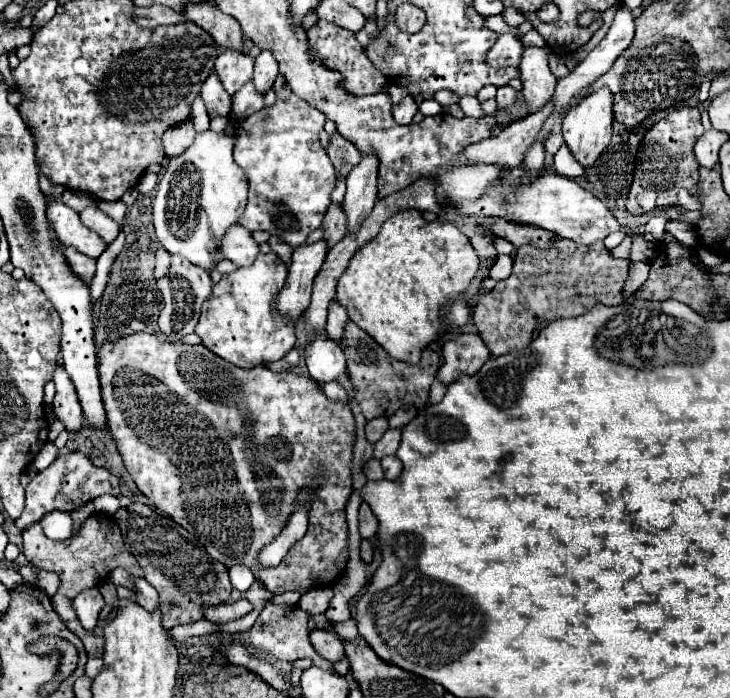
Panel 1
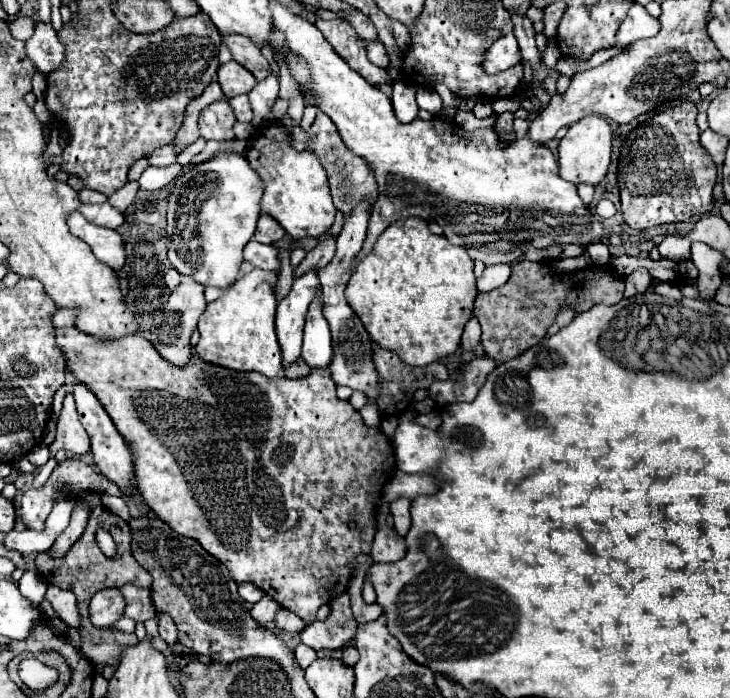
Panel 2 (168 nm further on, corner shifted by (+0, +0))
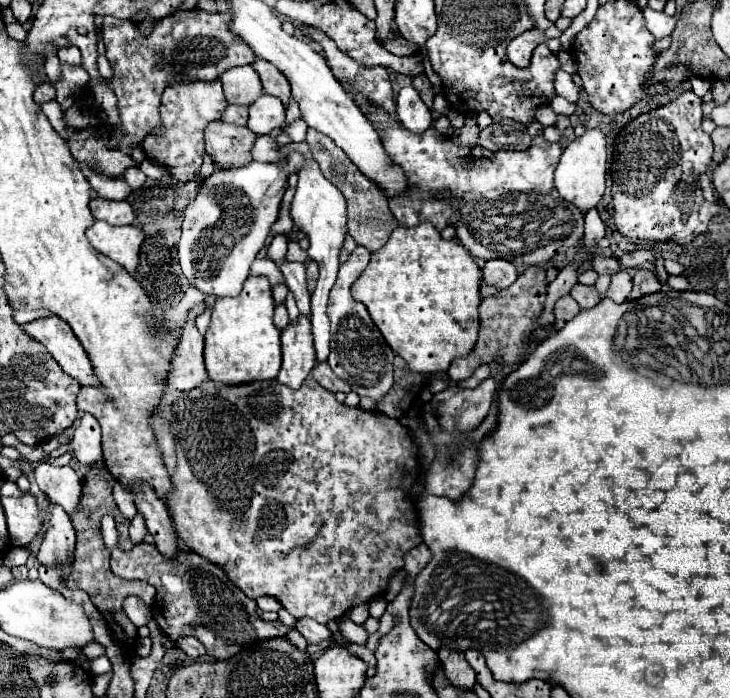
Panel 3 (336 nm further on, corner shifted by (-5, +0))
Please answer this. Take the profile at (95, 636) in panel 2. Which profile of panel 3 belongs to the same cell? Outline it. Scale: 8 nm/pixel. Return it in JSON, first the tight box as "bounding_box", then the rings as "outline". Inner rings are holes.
{"bounding_box":[66,463,156,651],"outline":[[[102,463],[94,465],[94,469],[90,469],[84,477],[84,485],[82,485],[82,497],[80,497],[80,505],[78,511],[72,519],[74,529],[78,533],[78,541],[76,541],[76,559],[72,565],[72,573],[66,579],[66,587],[68,589],[82,589],[90,595],[90,601],[98,607],[98,611],[102,613],[102,617],[106,619],[112,635],[120,641],[122,647],[126,647],[128,651],[134,649],[136,639],[138,639],[138,629],[134,623],[130,623],[130,619],[126,619],[124,611],[122,611],[122,601],[128,595],[136,595],[146,604],[153,605],[156,595],[156,590],[150,583],[146,581],[128,581],[128,579],[120,579],[110,571],[110,553],[102,543],[102,535],[100,535],[100,519],[104,513],[110,513],[116,519],[116,527],[118,531],[124,531],[124,549],[132,549],[134,545],[130,543],[128,537],[128,525],[130,521],[126,517],[120,515],[114,499],[112,499],[112,475],[108,471],[100,471]]]}

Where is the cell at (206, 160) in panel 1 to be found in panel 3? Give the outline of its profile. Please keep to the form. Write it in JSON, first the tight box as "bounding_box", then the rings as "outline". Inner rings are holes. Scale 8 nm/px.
{"bounding_box":[178,161,294,297],"outline":[[[250,161],[242,167],[216,169],[210,177],[206,177],[200,183],[196,197],[184,209],[182,237],[178,243],[178,259],[182,273],[196,289],[200,289],[202,293],[212,293],[216,297],[236,297],[242,291],[250,265],[256,259],[258,251],[264,247],[270,227],[278,219],[278,209],[282,203],[282,195],[286,191],[290,171],[294,171],[292,163],[286,169],[280,169],[272,163]]]}

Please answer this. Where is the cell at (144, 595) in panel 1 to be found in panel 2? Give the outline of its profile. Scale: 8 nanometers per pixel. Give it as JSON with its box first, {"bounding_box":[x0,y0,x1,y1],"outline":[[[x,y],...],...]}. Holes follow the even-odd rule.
{"bounding_box":[157,613,177,645],"outline":[[[157,613],[157,621],[159,621],[161,639],[163,639],[167,645],[175,645],[175,643],[177,643],[177,625],[173,623],[173,619],[171,619],[169,615]]]}

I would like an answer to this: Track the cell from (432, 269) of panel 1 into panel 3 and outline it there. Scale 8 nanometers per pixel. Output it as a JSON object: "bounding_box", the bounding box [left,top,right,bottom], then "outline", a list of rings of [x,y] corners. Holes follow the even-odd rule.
{"bounding_box":[352,223,482,373],"outline":[[[420,223],[416,227],[396,227],[388,239],[388,243],[378,251],[372,253],[372,259],[368,263],[368,267],[362,271],[362,275],[358,277],[358,281],[352,285],[352,297],[360,303],[366,305],[374,325],[380,329],[380,333],[384,335],[386,343],[392,347],[394,353],[398,353],[410,367],[410,371],[416,373],[434,373],[434,371],[446,371],[450,367],[450,363],[456,357],[466,357],[474,345],[476,345],[476,335],[478,335],[478,305],[480,305],[480,285],[482,285],[482,273],[480,267],[474,263],[474,259],[470,257],[470,253],[456,241],[456,239],[442,239],[440,233],[436,231],[436,227],[432,223]]]}

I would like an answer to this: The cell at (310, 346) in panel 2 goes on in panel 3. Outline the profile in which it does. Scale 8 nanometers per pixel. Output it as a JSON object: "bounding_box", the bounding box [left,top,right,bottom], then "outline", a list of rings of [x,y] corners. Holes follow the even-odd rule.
{"bounding_box":[290,161,348,361],"outline":[[[306,161],[306,165],[298,171],[298,185],[290,205],[290,219],[310,241],[308,257],[312,257],[320,265],[320,277],[312,293],[312,333],[314,333],[316,359],[326,361],[330,351],[330,319],[326,315],[326,305],[328,305],[328,293],[338,275],[338,267],[340,267],[338,253],[342,249],[342,241],[348,229],[346,229],[346,201],[342,193],[322,175],[316,161]]]}

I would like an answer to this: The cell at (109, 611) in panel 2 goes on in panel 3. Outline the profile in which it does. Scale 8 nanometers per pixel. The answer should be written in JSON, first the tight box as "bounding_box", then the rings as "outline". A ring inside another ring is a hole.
{"bounding_box":[122,597,150,627],"outline":[[[126,597],[122,609],[124,609],[124,613],[128,615],[128,619],[130,619],[136,627],[146,625],[146,621],[150,619],[150,607],[148,607],[142,599],[138,599],[138,597]]]}

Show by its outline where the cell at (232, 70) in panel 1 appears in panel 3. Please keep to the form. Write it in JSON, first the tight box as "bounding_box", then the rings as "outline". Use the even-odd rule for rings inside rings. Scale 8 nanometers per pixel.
{"bounding_box":[220,65,264,105],"outline":[[[250,65],[226,71],[220,81],[230,105],[252,105],[264,93],[260,77]]]}

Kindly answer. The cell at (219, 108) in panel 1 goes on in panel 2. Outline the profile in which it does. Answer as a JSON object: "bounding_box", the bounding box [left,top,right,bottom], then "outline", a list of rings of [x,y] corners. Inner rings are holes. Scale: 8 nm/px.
{"bounding_box":[199,99,235,141],"outline":[[[221,99],[219,103],[211,103],[209,107],[205,107],[205,111],[201,111],[199,129],[201,129],[201,137],[207,141],[209,139],[215,139],[215,141],[235,139],[233,125],[235,125],[235,115],[227,99]]]}

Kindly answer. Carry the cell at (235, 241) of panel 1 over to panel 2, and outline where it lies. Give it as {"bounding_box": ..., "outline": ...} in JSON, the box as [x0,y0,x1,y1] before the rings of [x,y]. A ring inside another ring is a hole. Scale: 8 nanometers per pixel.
{"bounding_box":[245,241,281,273],"outline":[[[249,241],[245,245],[245,261],[253,263],[259,269],[267,269],[273,273],[281,271],[281,261],[279,261],[279,249],[275,245],[263,245],[257,241]]]}

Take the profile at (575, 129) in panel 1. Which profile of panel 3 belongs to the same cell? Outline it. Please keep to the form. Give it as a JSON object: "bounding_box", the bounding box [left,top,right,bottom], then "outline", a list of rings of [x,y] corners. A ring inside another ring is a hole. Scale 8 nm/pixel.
{"bounding_box":[554,127,606,213],"outline":[[[600,127],[586,129],[582,137],[568,143],[554,171],[554,185],[566,201],[574,203],[584,213],[600,203],[606,189],[606,135]]]}

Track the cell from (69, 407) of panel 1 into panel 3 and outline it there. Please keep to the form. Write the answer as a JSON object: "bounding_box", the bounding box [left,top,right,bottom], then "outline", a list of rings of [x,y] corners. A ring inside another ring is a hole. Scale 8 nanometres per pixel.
{"bounding_box":[68,413,102,465],"outline":[[[82,413],[76,421],[74,437],[68,443],[68,451],[84,465],[96,465],[102,461],[100,425],[90,413]]]}

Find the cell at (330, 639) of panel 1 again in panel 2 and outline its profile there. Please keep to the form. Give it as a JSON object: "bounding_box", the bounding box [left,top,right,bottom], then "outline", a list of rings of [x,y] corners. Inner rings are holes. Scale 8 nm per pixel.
{"bounding_box":[299,595,357,651],"outline":[[[341,595],[331,601],[331,615],[325,621],[313,621],[307,625],[299,637],[305,645],[313,647],[315,651],[329,647],[339,649],[345,641],[349,641],[357,631],[357,621],[351,613],[349,595]]]}

